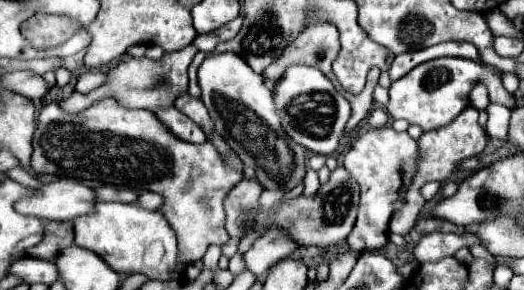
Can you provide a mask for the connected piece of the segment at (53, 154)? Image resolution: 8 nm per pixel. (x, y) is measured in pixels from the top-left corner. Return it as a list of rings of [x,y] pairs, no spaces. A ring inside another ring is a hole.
[[[102,100],[86,112],[66,114],[52,102],[38,116],[32,146],[30,166],[38,174],[58,172],[66,178],[96,180],[164,196],[158,212],[176,232],[180,264],[200,260],[210,244],[224,246],[230,240],[224,230],[222,200],[244,174],[230,168],[212,142],[196,146],[174,138],[150,110],[126,110],[114,100]]]

